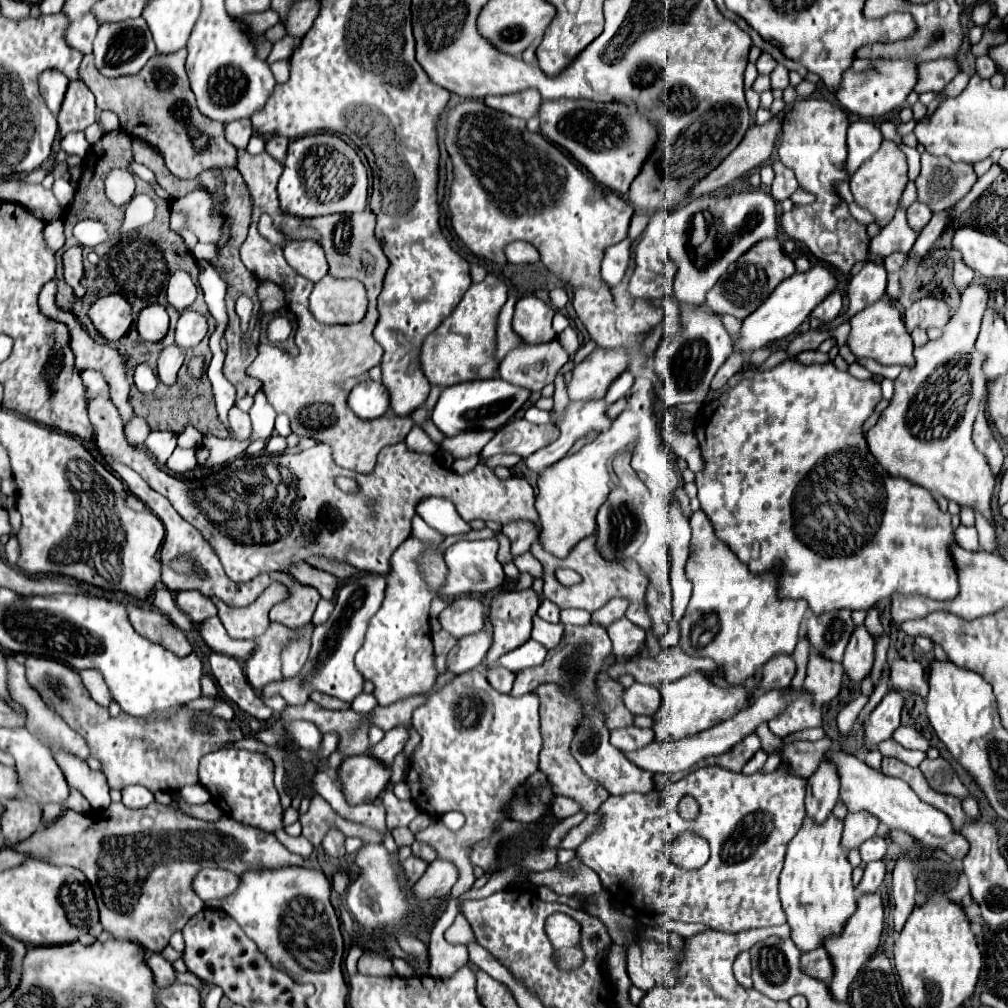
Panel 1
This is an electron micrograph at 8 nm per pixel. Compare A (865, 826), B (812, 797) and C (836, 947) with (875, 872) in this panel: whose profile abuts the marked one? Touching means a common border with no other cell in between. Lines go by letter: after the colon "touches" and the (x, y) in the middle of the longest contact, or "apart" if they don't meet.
A: apart
B: apart
C: touches (868, 892)

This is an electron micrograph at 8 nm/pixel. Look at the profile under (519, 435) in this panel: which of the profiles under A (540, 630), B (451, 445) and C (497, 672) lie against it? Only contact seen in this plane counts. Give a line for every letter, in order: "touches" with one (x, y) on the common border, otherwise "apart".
A: apart
B: touches (488, 442)
C: apart

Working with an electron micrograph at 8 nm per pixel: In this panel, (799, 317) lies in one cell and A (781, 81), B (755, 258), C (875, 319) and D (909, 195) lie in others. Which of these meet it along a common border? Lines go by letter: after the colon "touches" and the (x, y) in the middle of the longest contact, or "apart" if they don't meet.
A: apart
B: touches (769, 295)
C: apart
D: apart

